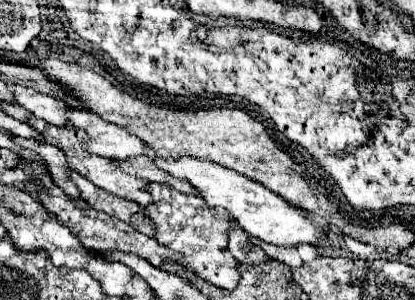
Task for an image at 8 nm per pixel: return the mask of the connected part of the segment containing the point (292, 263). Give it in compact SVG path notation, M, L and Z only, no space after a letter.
M250 236L250 242L252 242L252 244L256 242L256 246L262 248L264 254L266 254L268 258L274 258L274 260L278 260L278 262L290 266L290 268L298 268L298 266L304 264L294 248L278 248L278 246L272 246L272 244L260 242L260 240L256 240L256 238L252 238L252 236Z

